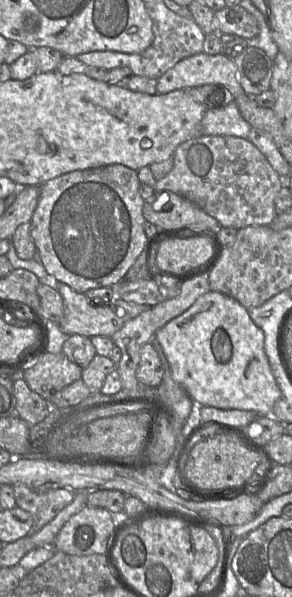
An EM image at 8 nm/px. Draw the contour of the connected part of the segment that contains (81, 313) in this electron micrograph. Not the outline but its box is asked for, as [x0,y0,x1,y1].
[55,280,153,338]

